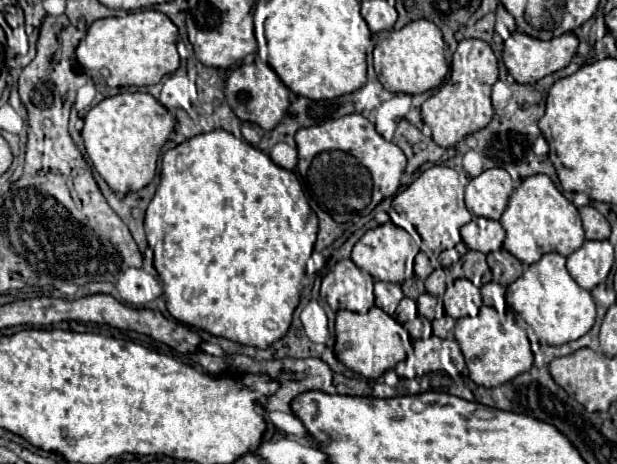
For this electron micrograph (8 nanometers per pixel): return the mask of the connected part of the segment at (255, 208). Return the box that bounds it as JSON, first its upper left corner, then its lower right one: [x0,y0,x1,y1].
[144,129,318,349]

